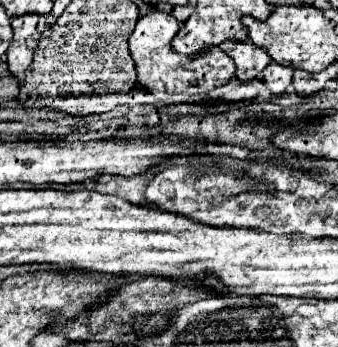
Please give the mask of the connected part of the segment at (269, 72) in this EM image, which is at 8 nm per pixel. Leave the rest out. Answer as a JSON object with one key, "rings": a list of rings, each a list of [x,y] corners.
{"rings":[[[270,62],[264,70],[264,82],[268,86],[268,90],[274,94],[274,96],[280,96],[286,92],[286,88],[290,86],[292,82],[292,74],[294,74],[294,68],[286,68],[282,64],[274,64]]]}

